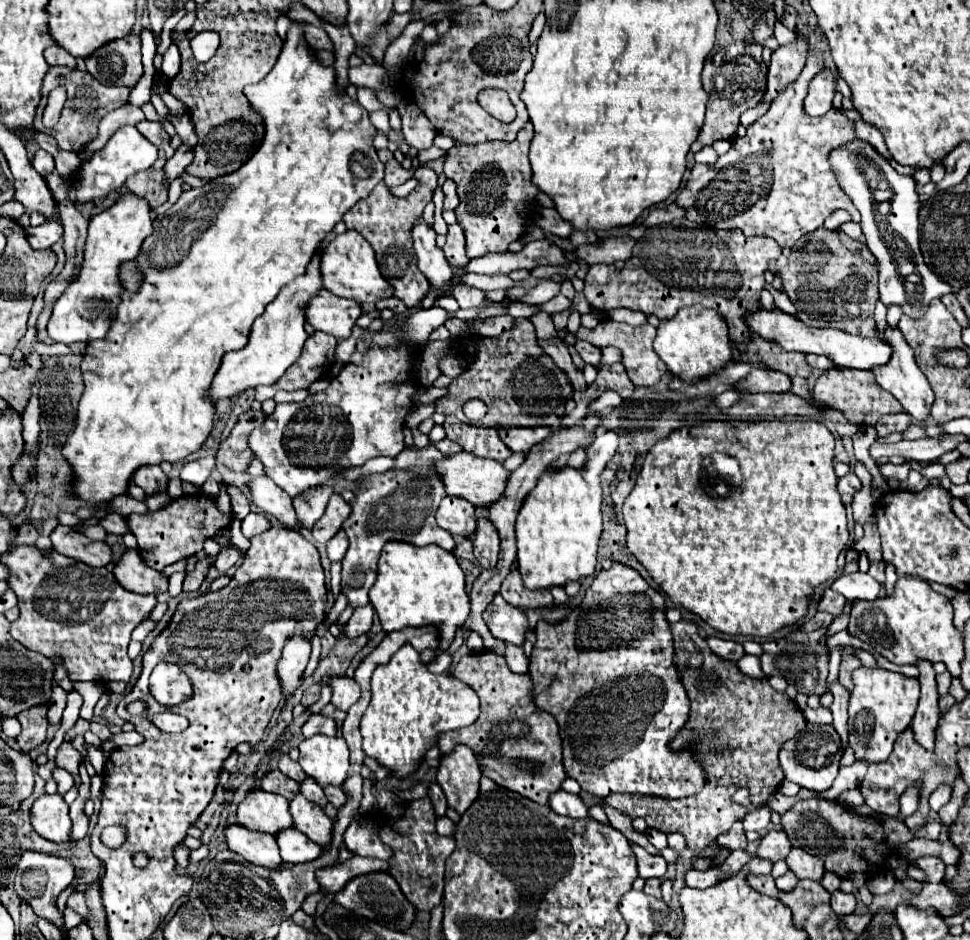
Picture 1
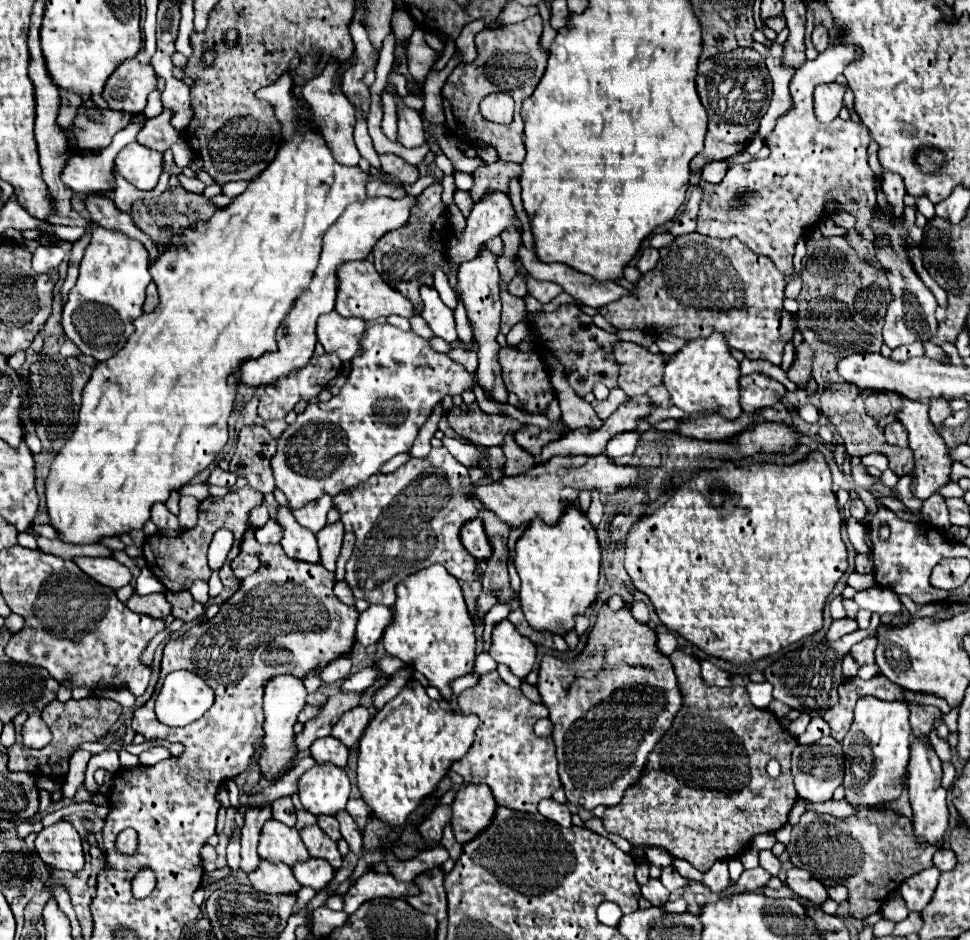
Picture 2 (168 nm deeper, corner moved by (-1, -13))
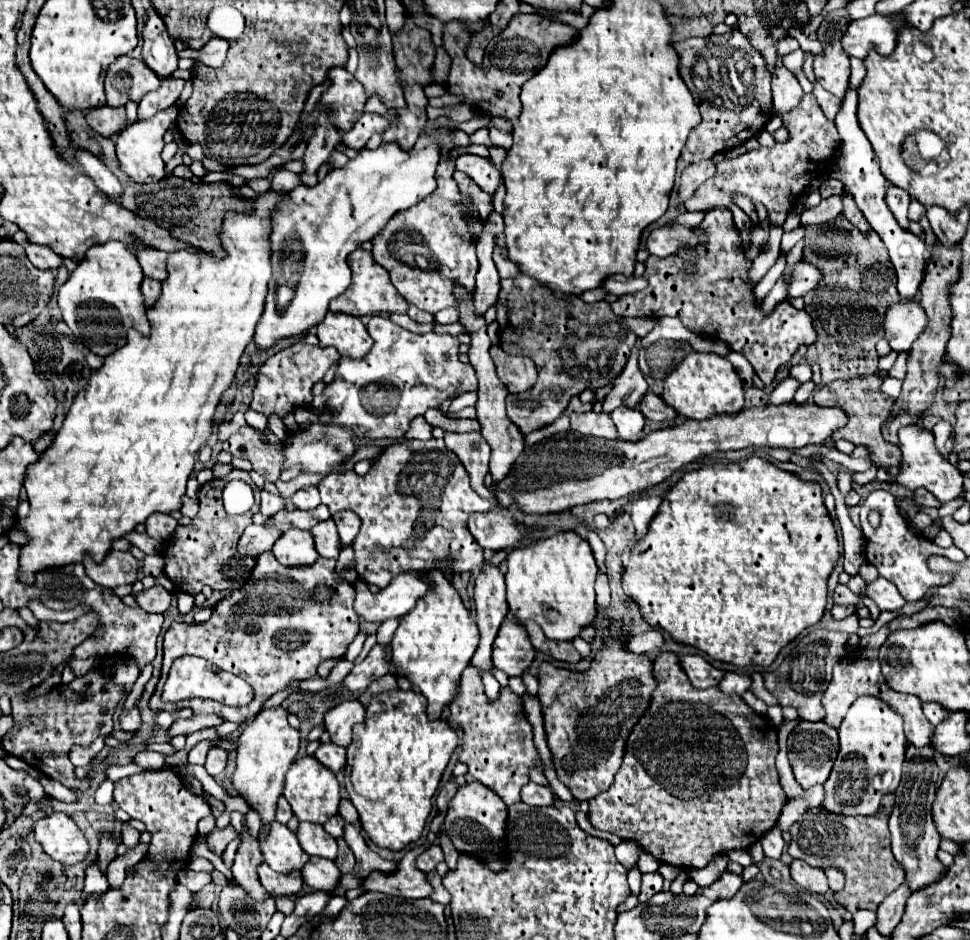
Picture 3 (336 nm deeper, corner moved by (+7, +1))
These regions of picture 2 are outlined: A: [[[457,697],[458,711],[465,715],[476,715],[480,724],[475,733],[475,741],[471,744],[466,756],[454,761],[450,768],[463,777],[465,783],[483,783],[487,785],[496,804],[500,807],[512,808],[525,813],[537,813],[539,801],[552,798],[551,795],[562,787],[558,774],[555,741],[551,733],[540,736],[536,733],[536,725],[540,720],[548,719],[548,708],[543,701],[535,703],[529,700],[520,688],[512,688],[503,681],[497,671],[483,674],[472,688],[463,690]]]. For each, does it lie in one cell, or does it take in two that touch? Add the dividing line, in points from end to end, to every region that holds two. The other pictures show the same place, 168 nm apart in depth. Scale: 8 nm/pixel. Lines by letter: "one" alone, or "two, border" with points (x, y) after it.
A: one

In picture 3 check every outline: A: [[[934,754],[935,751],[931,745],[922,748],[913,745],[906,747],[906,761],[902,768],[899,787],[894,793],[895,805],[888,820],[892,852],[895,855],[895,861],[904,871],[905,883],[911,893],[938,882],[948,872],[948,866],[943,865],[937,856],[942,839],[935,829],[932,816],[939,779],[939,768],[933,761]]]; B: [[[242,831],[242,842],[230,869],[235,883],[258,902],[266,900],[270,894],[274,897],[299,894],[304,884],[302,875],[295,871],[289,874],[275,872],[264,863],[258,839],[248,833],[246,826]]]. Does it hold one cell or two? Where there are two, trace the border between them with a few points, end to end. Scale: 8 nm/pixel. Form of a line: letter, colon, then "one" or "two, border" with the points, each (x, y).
A: one
B: two, border (264, 863), (257, 868), (257, 875), (261, 885), (270, 893)

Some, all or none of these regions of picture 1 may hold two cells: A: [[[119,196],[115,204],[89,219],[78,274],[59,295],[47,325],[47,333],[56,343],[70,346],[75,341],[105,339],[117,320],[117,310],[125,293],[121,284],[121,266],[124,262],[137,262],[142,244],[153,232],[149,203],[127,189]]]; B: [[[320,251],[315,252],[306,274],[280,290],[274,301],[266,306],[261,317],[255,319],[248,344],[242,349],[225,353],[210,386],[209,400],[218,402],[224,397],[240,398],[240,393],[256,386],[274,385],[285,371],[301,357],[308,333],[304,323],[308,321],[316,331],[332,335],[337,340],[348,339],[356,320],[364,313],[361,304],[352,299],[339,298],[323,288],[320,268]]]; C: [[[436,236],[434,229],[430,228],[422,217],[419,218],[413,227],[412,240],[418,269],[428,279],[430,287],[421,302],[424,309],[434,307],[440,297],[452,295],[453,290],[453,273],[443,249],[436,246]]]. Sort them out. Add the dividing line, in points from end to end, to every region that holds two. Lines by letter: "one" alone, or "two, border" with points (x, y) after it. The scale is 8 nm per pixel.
A: one
B: two, border (322, 287), (302, 309), (306, 321)
C: one

